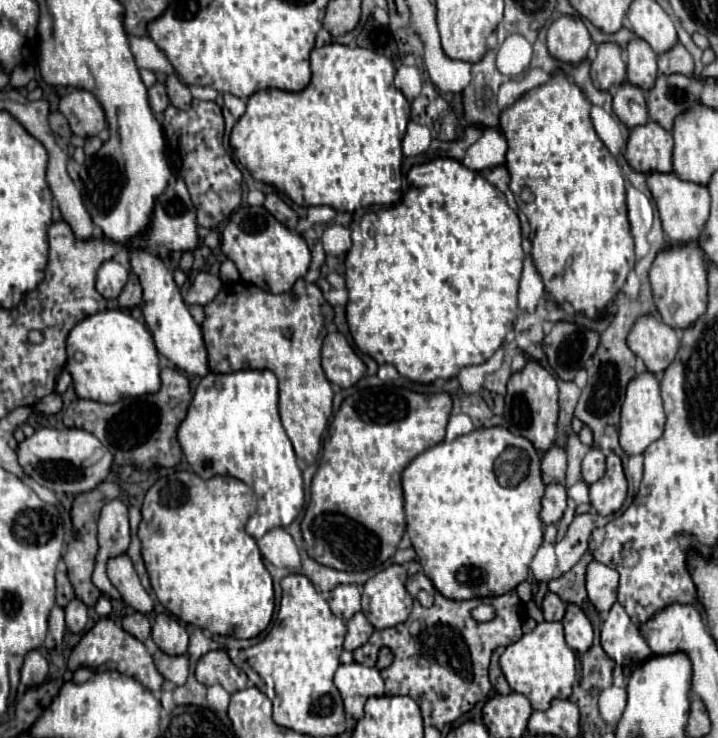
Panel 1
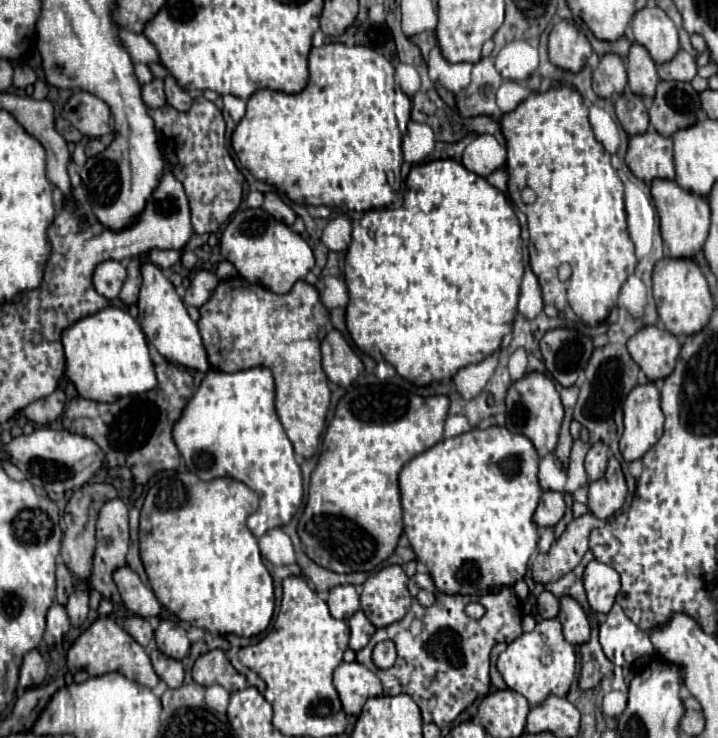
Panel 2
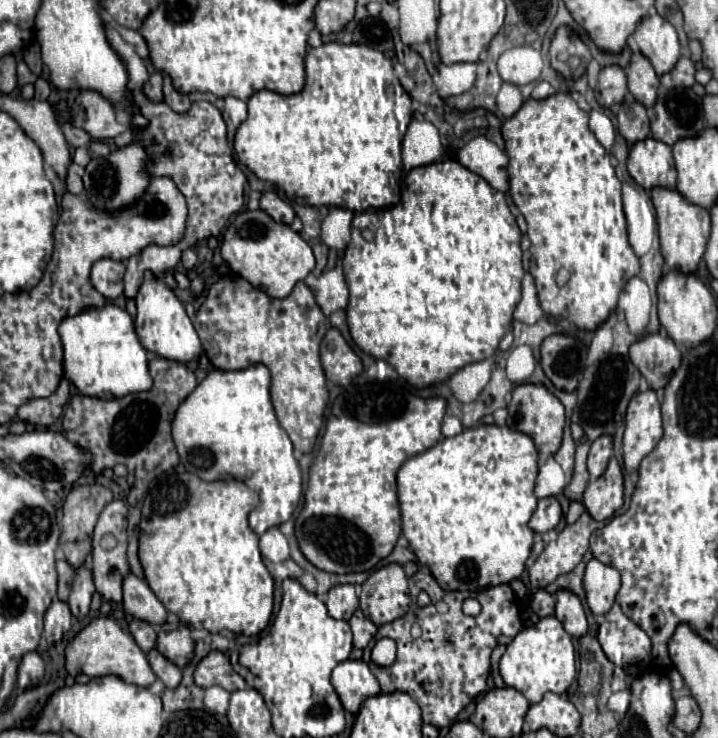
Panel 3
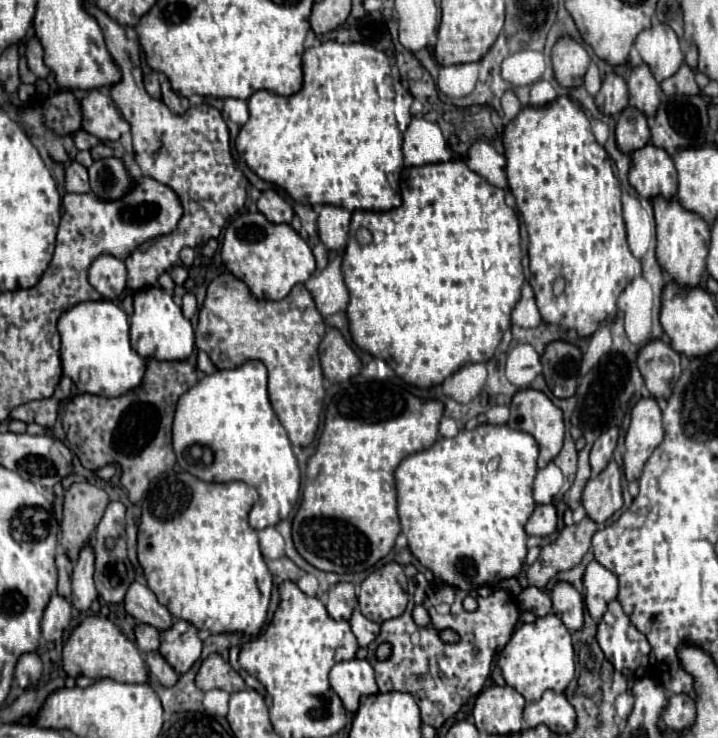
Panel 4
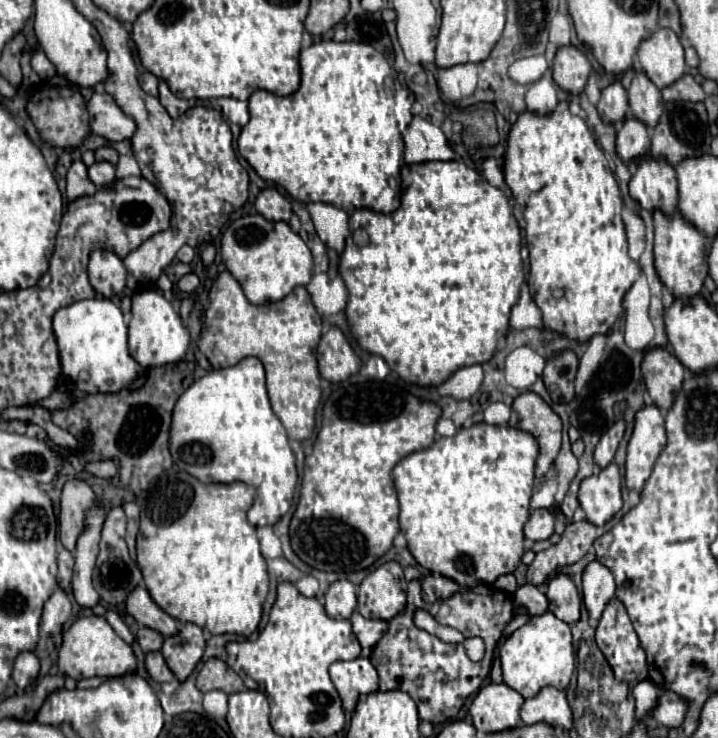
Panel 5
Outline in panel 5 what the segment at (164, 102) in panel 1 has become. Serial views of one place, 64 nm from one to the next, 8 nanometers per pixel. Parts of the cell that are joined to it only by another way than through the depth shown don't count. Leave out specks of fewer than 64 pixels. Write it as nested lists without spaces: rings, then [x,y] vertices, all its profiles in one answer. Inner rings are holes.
[[[142,72],[142,74],[138,76],[138,82],[140,82],[140,86],[142,86],[144,92],[148,92],[150,96],[158,96],[158,78],[156,78],[154,74]]]

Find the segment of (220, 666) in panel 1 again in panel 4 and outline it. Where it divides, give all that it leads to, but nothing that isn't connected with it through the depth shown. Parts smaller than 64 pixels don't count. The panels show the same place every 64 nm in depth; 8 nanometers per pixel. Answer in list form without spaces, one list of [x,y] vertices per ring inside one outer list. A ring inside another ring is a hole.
[[[210,654],[202,662],[202,666],[200,666],[198,674],[196,674],[196,686],[202,692],[220,688],[220,690],[226,690],[230,694],[246,688],[240,674],[234,672],[232,666],[226,660],[222,660],[222,656],[218,656],[218,654]]]

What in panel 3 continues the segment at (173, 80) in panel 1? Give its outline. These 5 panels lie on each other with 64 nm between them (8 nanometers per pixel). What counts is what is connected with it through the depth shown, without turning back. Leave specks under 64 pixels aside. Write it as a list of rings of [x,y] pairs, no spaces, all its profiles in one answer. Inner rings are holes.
[[[164,74],[164,102],[166,102],[174,112],[186,112],[186,110],[190,108],[188,96],[174,90],[172,80],[170,80],[168,74]]]

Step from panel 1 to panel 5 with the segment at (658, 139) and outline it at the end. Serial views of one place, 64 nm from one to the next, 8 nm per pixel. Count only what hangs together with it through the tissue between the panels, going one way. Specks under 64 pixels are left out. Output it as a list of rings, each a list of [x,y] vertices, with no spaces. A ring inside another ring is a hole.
[[[640,158],[630,180],[630,196],[648,212],[664,210],[664,214],[674,214],[678,202],[676,170],[666,160]]]

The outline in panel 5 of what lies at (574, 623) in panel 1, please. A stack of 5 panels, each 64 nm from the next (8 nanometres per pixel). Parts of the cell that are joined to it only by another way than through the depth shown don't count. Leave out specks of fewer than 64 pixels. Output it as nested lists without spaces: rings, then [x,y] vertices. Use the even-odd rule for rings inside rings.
[[[556,574],[548,582],[546,598],[550,604],[548,610],[556,614],[560,620],[572,624],[580,618],[580,596],[568,574]]]

